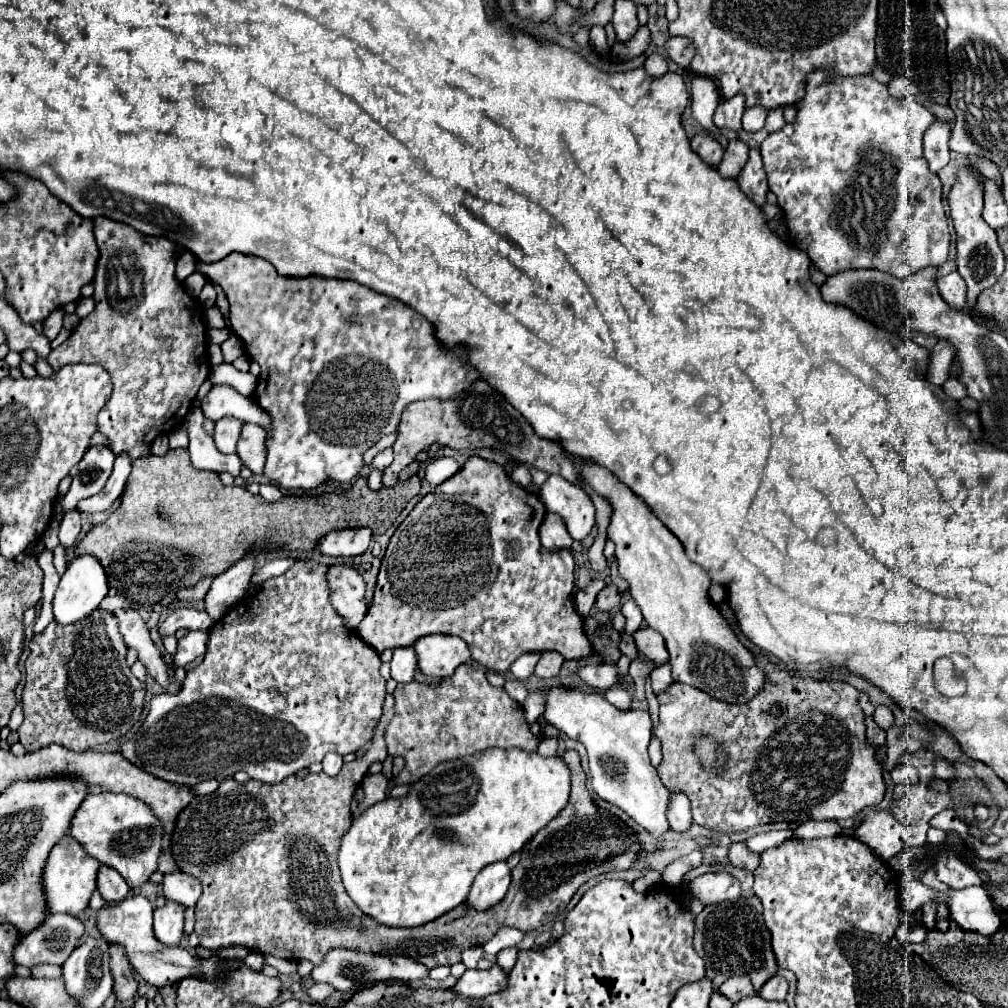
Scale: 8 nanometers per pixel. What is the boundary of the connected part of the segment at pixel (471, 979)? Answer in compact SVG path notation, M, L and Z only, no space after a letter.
M492 964L488 970L466 970L456 986L450 990L458 996L474 996L484 998L488 994L496 994L508 986L508 972L504 972L498 964Z

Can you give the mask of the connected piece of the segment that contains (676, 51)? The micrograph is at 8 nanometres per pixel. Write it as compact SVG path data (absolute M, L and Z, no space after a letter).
M672 36L666 44L666 54L672 62L676 62L680 68L688 68L692 58L694 58L694 46L688 38L676 38Z

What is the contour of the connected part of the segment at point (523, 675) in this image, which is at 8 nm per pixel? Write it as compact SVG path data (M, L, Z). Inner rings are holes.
M528 652L528 654L522 654L518 656L512 666L510 666L510 672L518 678L518 680L528 680L532 674L534 674L534 666L538 664L540 660L540 654L538 652Z

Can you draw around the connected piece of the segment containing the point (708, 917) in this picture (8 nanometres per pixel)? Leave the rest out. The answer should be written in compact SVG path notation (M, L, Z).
M756 898L756 906L708 906L696 918L696 934L694 934L694 950L706 962L706 976L712 980L714 992L718 992L720 984L734 974L746 974L756 988L756 994L776 972L776 960L770 946L770 930L762 922L762 904Z

